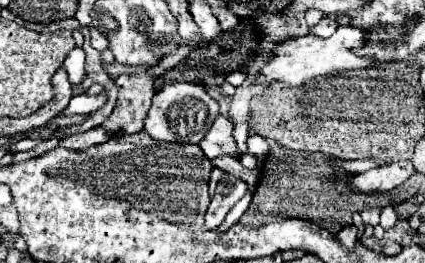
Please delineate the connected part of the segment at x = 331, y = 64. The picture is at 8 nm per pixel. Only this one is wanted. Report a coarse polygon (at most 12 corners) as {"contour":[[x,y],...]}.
{"contour":[[342,25],[332,37],[306,35],[278,45],[258,83],[306,81],[366,69],[352,49],[366,31]]}

